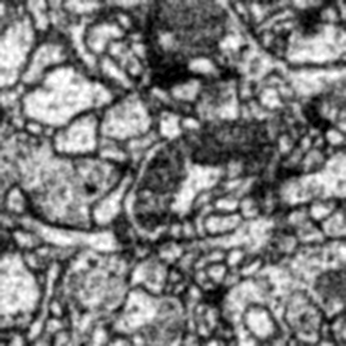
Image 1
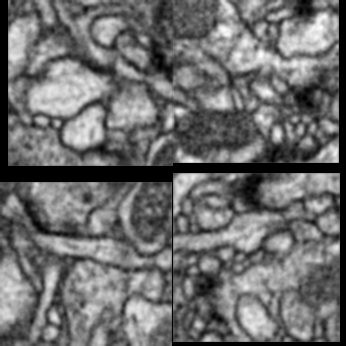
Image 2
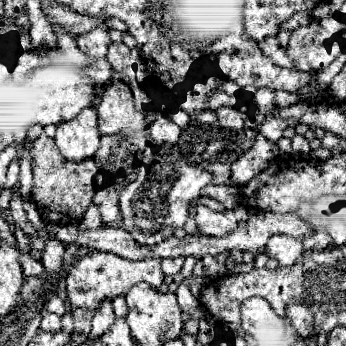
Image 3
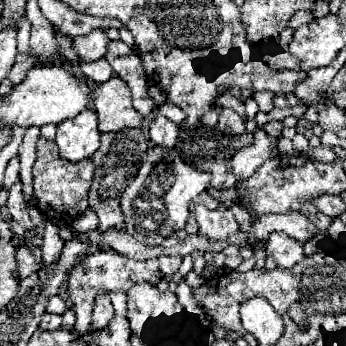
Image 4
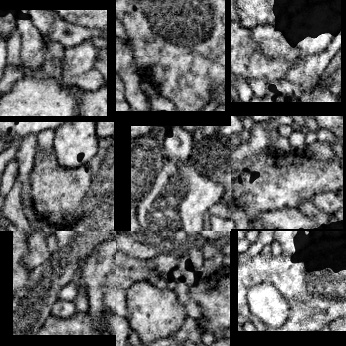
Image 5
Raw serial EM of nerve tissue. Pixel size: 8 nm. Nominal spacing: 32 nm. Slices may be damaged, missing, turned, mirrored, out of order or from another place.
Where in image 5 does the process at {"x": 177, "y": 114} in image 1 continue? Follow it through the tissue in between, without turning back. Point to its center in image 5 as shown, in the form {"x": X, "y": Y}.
{"x": 178, "y": 144}

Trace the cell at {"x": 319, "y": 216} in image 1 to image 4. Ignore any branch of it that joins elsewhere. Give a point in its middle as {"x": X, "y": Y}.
{"x": 331, "y": 205}

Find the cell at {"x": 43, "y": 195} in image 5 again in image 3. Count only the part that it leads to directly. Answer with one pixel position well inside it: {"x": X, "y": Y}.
{"x": 63, "y": 190}

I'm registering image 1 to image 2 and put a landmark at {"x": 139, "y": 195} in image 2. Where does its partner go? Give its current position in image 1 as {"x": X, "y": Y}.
{"x": 141, "y": 186}

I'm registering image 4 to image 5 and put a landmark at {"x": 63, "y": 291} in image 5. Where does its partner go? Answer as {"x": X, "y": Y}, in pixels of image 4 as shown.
{"x": 50, "y": 303}

